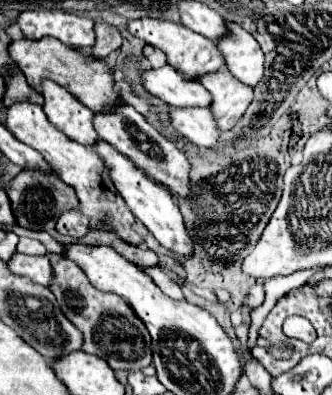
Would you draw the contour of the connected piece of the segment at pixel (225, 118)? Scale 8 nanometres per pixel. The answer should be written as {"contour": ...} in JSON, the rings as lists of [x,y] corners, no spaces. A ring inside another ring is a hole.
{"contour":[[[226,68],[200,78],[200,84],[212,94],[210,110],[214,112],[220,128],[232,130],[244,116],[254,98],[254,90],[236,80]]]}

